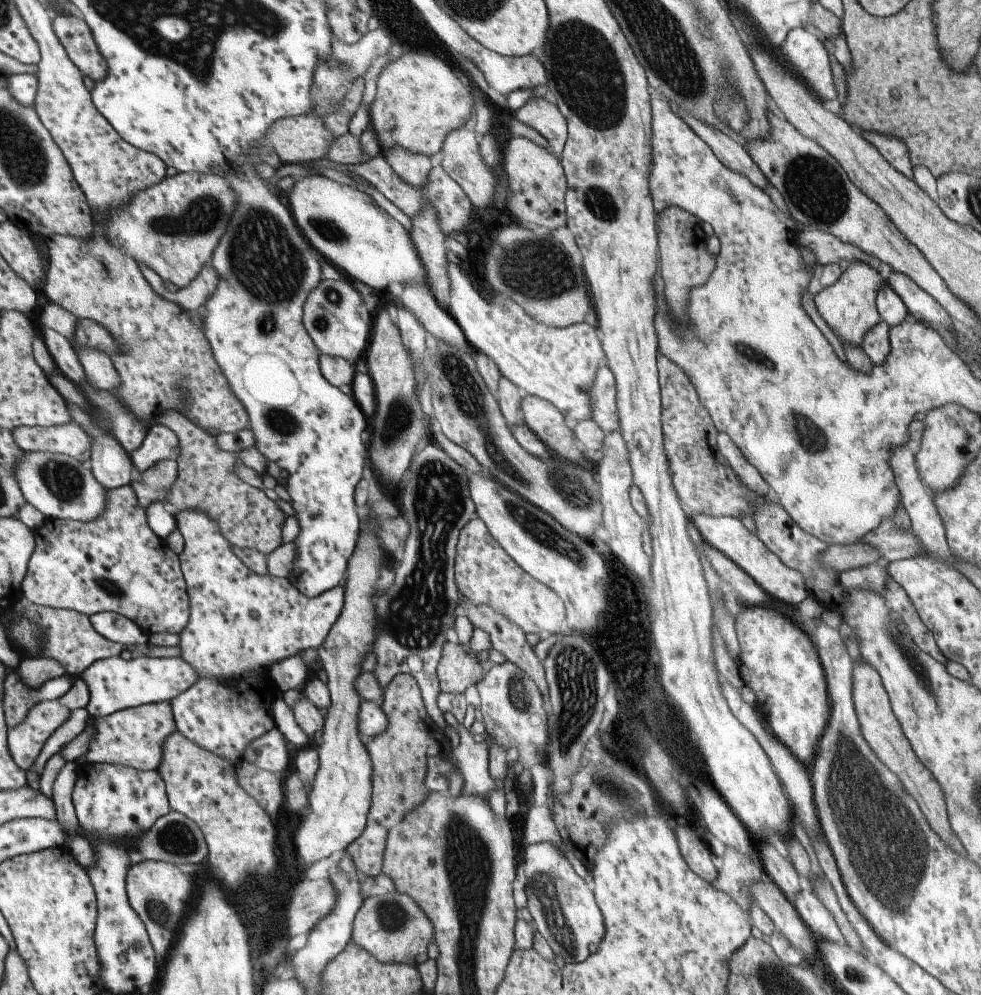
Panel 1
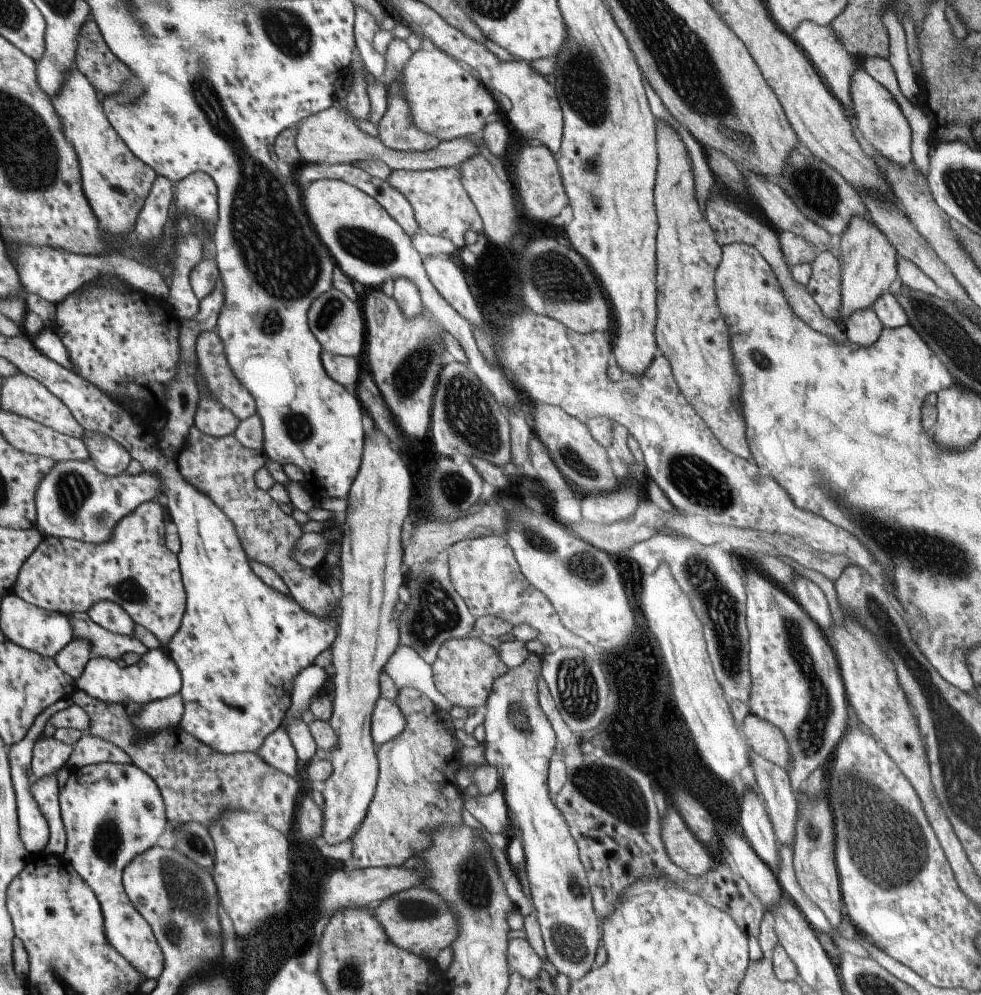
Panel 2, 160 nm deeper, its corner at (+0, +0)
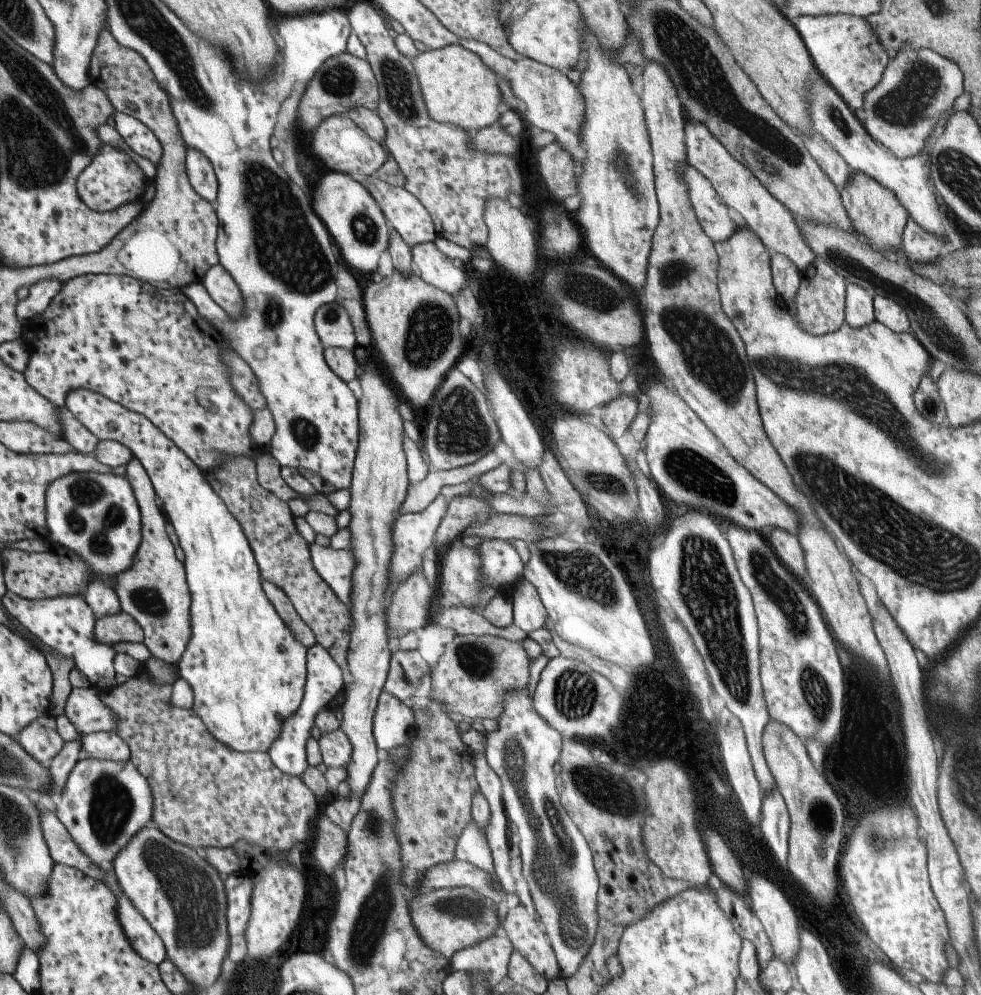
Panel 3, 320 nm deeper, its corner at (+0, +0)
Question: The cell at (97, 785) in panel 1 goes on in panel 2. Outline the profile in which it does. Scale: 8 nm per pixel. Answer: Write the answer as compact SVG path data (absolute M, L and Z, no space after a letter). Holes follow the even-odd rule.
M99 763L70 770L64 789L59 790L59 805L68 836L64 858L69 861L85 882L96 892L105 917L109 942L148 978L158 978L164 972L165 955L149 921L136 909L124 887L125 867L138 854L154 847L167 830L168 814L160 786L141 767L133 763Z

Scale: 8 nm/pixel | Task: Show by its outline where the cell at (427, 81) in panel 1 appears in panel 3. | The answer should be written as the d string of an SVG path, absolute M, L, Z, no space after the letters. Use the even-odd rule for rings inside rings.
M459 44L428 49L413 58L413 68L426 111L434 121L453 123L469 134L497 122L500 117L497 106L502 97L497 87L499 76L474 52Z

